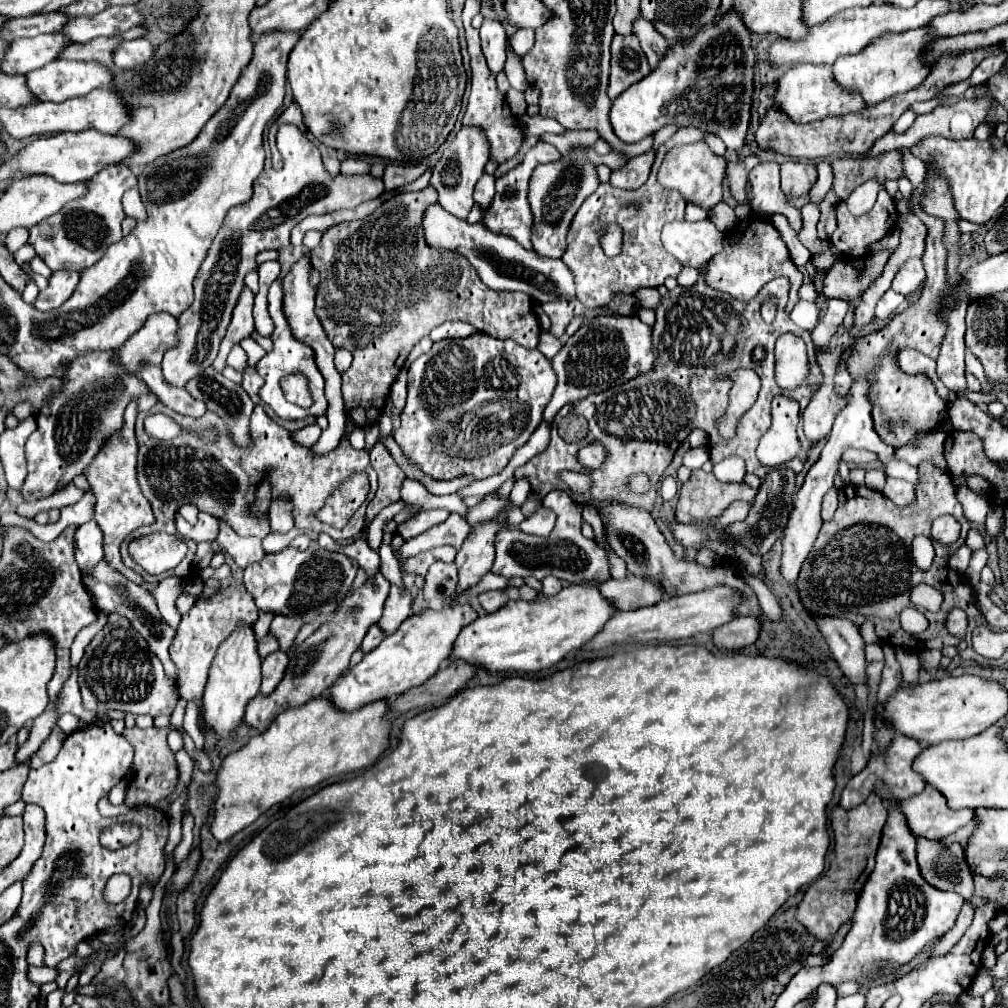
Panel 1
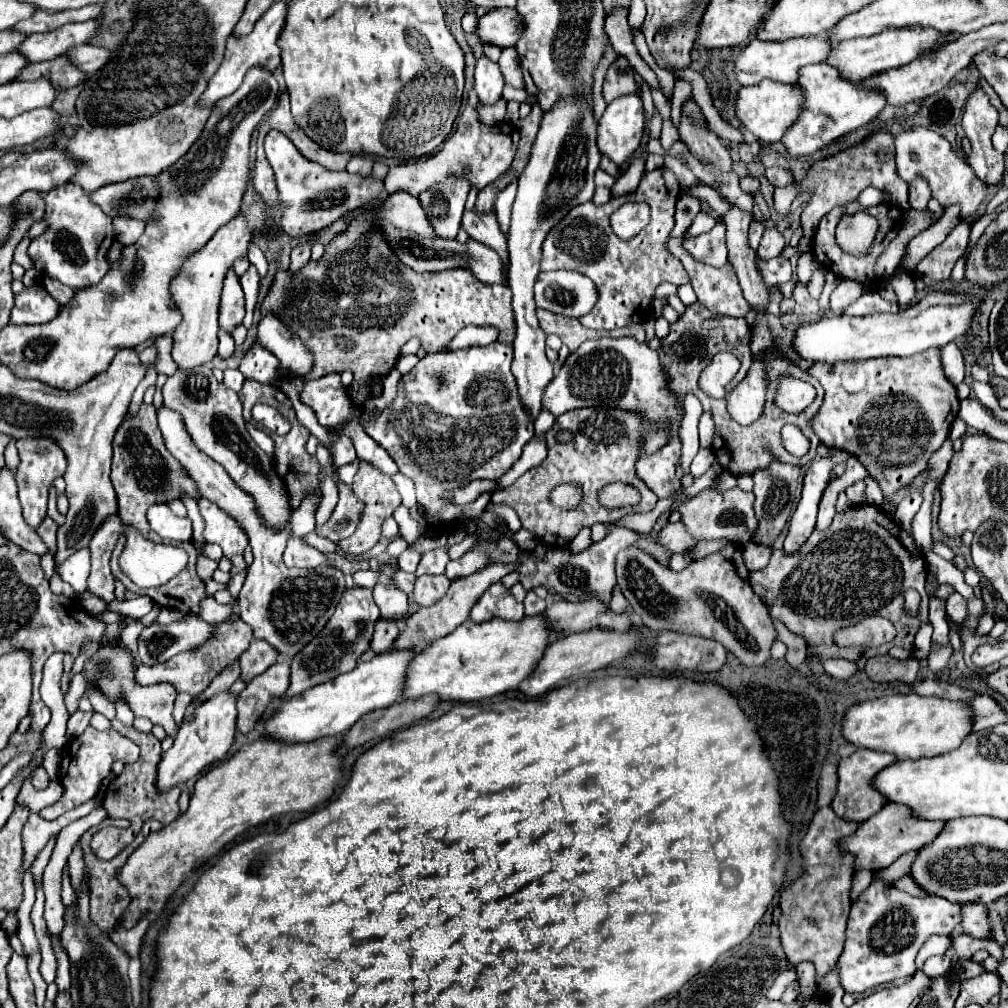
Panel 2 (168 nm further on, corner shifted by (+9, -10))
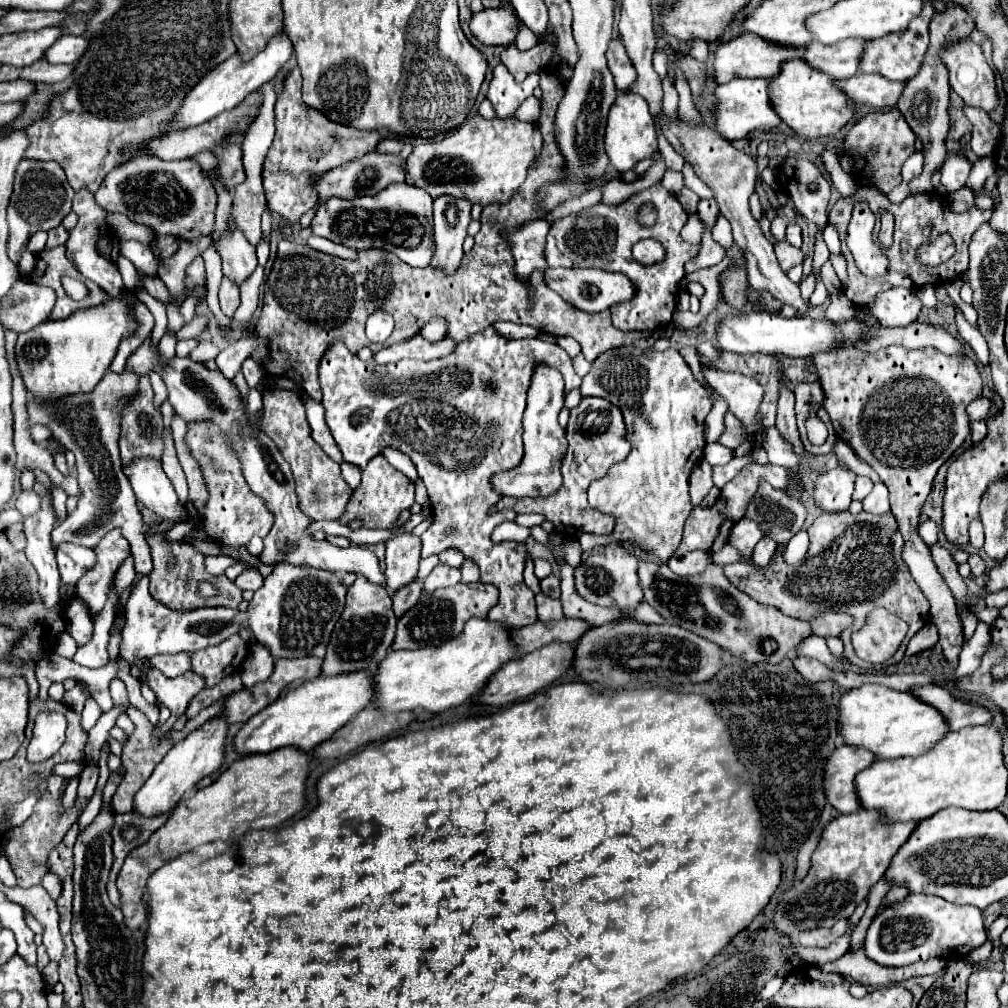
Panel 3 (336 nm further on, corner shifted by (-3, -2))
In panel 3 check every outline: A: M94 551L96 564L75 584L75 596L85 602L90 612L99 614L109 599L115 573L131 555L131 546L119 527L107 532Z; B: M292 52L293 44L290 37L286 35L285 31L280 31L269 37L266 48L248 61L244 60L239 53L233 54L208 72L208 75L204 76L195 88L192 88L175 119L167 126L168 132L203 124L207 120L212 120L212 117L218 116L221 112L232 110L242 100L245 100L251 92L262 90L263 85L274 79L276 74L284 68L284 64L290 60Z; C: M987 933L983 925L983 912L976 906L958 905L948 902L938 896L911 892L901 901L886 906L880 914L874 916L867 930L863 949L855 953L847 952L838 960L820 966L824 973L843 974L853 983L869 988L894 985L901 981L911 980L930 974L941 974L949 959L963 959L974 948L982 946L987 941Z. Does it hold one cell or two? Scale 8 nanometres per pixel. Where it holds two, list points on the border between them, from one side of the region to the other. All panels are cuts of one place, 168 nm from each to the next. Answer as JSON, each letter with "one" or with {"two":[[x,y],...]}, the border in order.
{"A":"one","B":"one","C":{"two":[[863,948],[869,959],[887,966],[901,966],[932,957],[947,960]]}}

